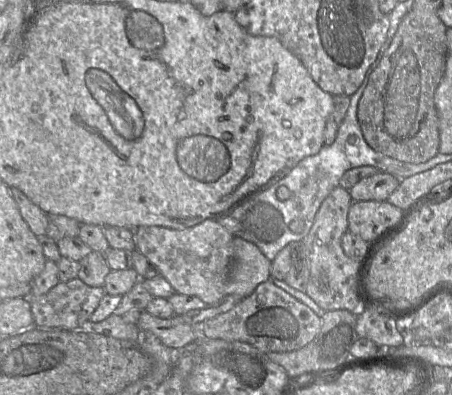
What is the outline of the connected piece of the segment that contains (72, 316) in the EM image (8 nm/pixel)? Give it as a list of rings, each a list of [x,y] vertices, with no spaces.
[[[79,278],[59,282],[54,288],[41,296],[29,297],[33,322],[39,328],[80,330],[89,325],[89,319],[105,296],[103,287],[91,287]]]

